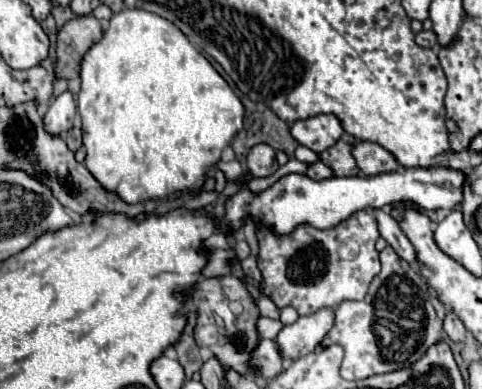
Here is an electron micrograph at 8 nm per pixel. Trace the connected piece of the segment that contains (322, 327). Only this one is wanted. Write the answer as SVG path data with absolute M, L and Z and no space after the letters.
M321 308L309 316L299 316L297 322L285 326L275 342L279 344L285 360L297 360L315 350L315 346L325 338L325 334L335 324L335 310Z

